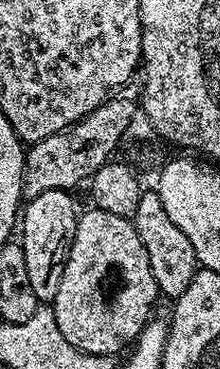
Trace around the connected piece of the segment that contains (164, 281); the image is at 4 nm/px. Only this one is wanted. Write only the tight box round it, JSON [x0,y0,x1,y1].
[130,188,198,300]

